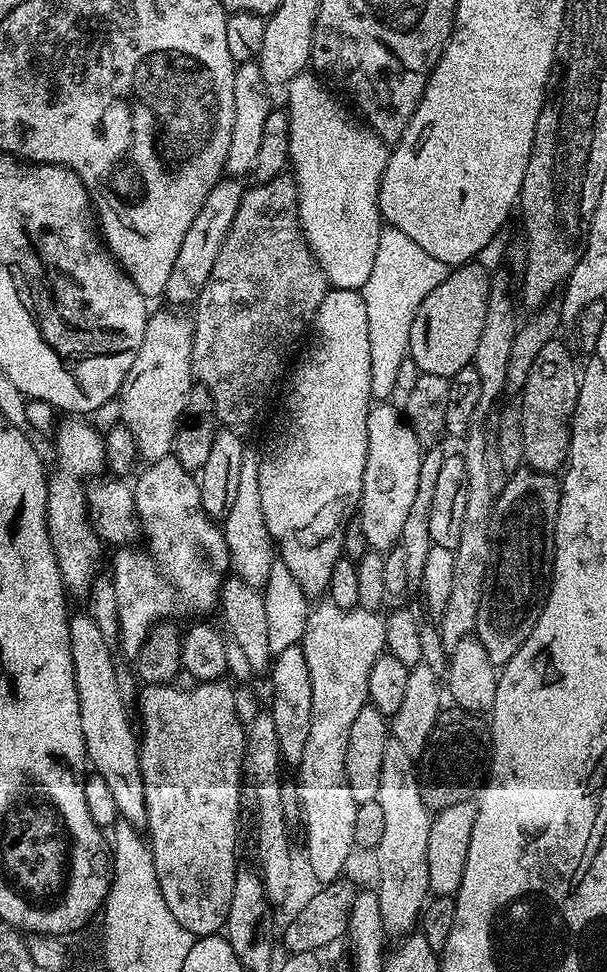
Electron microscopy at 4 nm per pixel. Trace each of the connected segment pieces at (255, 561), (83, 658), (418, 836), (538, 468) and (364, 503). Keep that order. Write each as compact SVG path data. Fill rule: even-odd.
M252 454L245 455L242 470L238 470L238 486L234 490L232 504L224 515L222 527L228 558L233 573L250 587L263 589L267 579L270 578L270 568L274 559L274 545L272 535L266 530L266 518L262 518L262 496L258 494L258 468L257 457Z
M91 614L73 615L68 621L68 629L74 682L78 690L78 710L82 710L82 738L87 763L95 775L106 778L123 823L133 824L141 830L147 829L146 790L140 769L138 732L124 705L127 703L120 689L121 673L116 672L116 660L112 657L113 645L103 638L98 622Z
M388 739L386 750L382 750L382 778L375 798L382 806L386 831L382 834L382 842L378 842L374 850L376 872L380 875L380 885L375 885L374 891L378 894L385 933L392 935L393 932L396 938L411 933L417 927L430 896L426 878L426 846L433 813L423 802L418 768L412 764L415 764L413 756L397 740Z
M560 338L546 342L546 346L538 350L538 358L534 358L534 366L530 366L530 374L526 374L524 387L518 393L523 463L534 472L559 473L568 459L568 447L572 441L572 411L576 408L580 389L578 364L576 368L572 361L573 349L569 348Z
M376 402L369 407L366 434L368 449L358 505L358 523L365 545L371 551L388 553L400 543L402 522L406 522L406 514L410 511L414 494L418 491L422 441L408 425L401 409L391 408L388 402Z

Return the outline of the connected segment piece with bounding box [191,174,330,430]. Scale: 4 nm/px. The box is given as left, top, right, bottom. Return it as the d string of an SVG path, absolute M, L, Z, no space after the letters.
M287 175L276 176L265 184L253 183L245 191L242 202L238 206L238 214L234 214L234 222L230 222L230 230L226 234L226 242L222 242L222 250L218 250L218 259L214 262L214 270L210 270L210 278L206 278L206 286L196 299L194 311L196 316L192 322L192 375L198 381L199 387L206 389L212 399L216 411L216 419L225 429L244 430L244 427L255 418L264 404L264 399L272 392L280 371L284 368L284 359L292 352L292 347L300 340L304 331L309 331L310 325L316 319L318 306L322 306L322 298L330 291L326 274L320 269L320 263L314 258L310 246L304 241L304 232L300 228L300 219L296 209L296 181Z

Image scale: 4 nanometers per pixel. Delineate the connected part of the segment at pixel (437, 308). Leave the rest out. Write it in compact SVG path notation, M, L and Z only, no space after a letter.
M469 262L449 271L446 282L426 294L414 314L408 347L408 355L420 372L451 378L472 363L482 325L486 323L486 298L490 298L491 281L489 269L478 262Z

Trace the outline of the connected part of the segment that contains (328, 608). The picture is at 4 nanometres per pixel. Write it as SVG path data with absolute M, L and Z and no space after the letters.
M320 602L311 609L305 623L305 634L302 647L306 664L310 670L311 697L313 699L312 717L310 718L310 734L307 735L305 750L298 767L300 784L298 783L298 799L302 825L304 824L303 851L307 853L311 869L323 882L341 879L344 867L348 864L352 852L356 848L354 842L354 814L356 803L354 794L350 794L350 782L346 782L346 738L350 738L350 726L358 710L368 704L368 683L370 682L370 666L379 656L385 655L386 626L385 617L380 612L368 612L362 607L350 610L339 609L329 602Z

